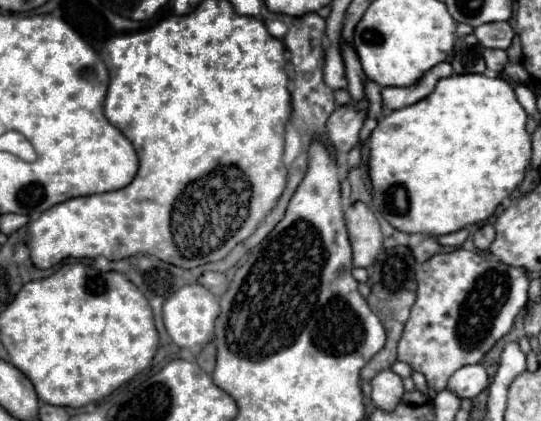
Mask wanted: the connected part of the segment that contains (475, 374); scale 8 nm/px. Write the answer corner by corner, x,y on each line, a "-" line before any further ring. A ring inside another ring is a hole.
467,365
459,369
447,383
447,389
455,391
459,397
477,397
483,389
489,387
489,373
483,365

